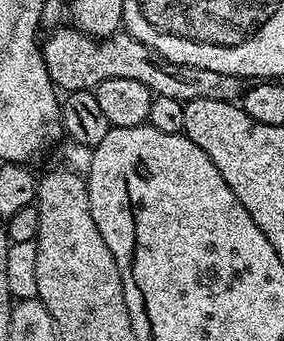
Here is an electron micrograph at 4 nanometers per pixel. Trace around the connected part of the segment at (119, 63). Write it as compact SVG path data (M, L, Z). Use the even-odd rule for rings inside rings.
M59 26L47 36L50 37L46 41L43 39L40 44L42 57L54 87L66 94L91 91L100 82L108 82L108 78L132 78L132 82L144 82L144 86L148 86L150 93L155 96L176 98L183 102L196 98L234 102L244 91L243 81L239 77L220 74L216 70L204 70L204 66L168 62L168 58L156 54L156 50L144 46L144 42L132 38L125 30L119 30L113 36L95 38L85 36L73 26Z

